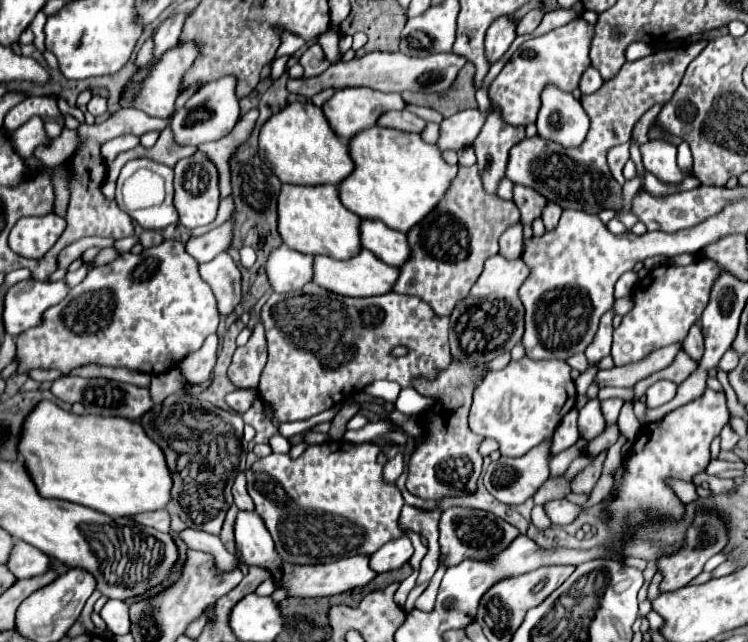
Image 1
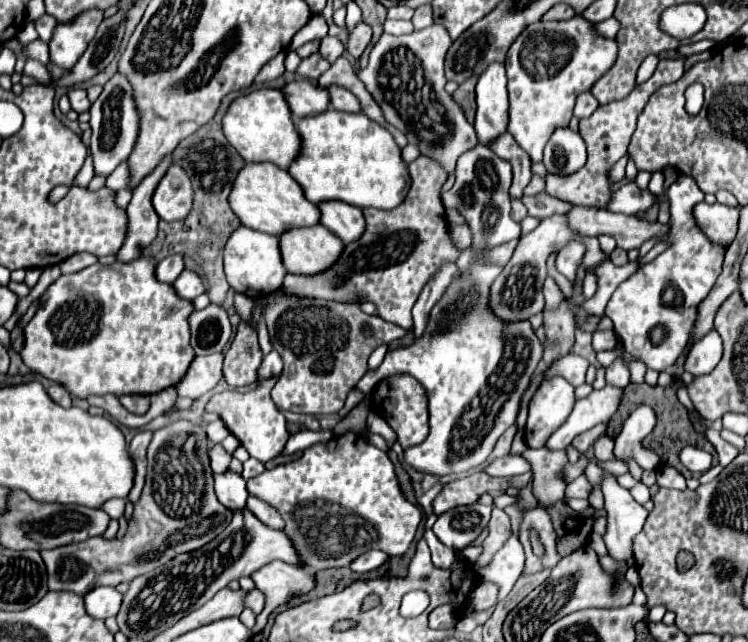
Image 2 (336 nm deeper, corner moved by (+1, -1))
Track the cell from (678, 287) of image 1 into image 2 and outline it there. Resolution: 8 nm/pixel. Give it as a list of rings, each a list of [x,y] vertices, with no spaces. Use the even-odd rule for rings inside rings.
[[[680,174],[680,178],[666,190],[666,198],[670,200],[670,228],[666,236],[662,238],[668,242],[668,248],[658,254],[652,262],[636,270],[628,280],[624,280],[616,292],[612,294],[608,306],[606,306],[606,316],[614,322],[614,332],[620,336],[622,346],[638,356],[648,368],[662,372],[666,366],[674,364],[676,358],[682,354],[684,346],[688,344],[690,330],[696,322],[696,308],[706,298],[706,294],[712,290],[716,278],[722,272],[722,262],[724,262],[724,248],[720,244],[714,244],[696,224],[694,220],[694,206],[704,200],[704,192],[698,188],[694,178]]]

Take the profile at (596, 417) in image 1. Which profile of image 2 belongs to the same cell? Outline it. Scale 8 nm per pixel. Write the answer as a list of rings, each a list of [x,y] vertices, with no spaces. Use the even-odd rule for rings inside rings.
[[[604,474],[602,492],[606,500],[604,508],[608,512],[608,532],[604,542],[612,558],[626,562],[626,558],[634,554],[632,540],[642,530],[648,510],[640,506],[626,488],[618,486],[612,474]]]

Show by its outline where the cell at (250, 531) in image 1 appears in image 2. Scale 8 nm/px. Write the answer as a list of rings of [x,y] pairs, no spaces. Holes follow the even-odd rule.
[[[232,470],[214,474],[214,490],[216,490],[218,500],[224,506],[230,506],[232,510],[240,510],[242,506],[246,506],[248,490],[246,490],[246,482],[240,474],[236,474]]]

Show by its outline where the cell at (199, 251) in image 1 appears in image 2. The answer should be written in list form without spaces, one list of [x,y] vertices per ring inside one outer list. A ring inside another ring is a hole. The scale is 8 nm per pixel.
[[[174,254],[174,256],[168,256],[162,262],[158,262],[158,266],[156,266],[156,278],[160,282],[172,284],[180,276],[182,270],[184,270],[184,260],[182,260],[182,256]]]

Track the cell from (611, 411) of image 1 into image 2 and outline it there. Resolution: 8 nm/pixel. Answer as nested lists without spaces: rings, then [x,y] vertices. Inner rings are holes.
[[[616,358],[606,368],[606,382],[614,384],[614,386],[622,386],[622,388],[630,384],[630,370],[628,370],[628,366],[620,358]]]

